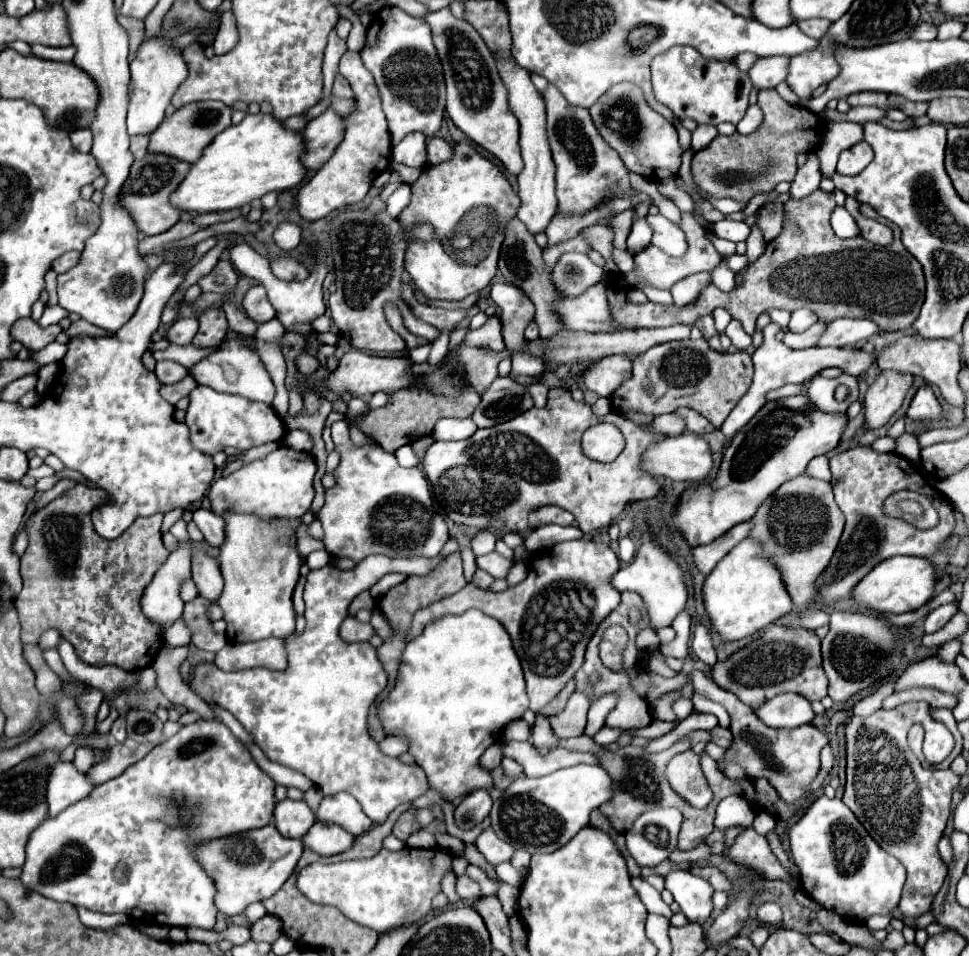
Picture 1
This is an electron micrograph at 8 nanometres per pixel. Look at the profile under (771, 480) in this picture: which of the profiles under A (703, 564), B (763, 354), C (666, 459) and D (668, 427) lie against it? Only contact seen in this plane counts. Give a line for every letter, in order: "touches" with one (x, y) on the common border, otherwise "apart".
A: touches (723, 533)
B: touches (749, 420)
C: touches (698, 482)
D: apart

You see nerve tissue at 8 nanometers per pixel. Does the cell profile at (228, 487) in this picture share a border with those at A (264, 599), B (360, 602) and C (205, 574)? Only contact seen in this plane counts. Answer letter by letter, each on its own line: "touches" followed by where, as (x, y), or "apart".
A: touches (260, 515)
B: apart
C: apart

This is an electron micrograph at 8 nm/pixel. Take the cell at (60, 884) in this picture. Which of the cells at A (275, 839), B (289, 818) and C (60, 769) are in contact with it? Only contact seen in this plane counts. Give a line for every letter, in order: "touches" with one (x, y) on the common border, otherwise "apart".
A: touches (207, 872)
B: touches (273, 811)
C: touches (73, 803)

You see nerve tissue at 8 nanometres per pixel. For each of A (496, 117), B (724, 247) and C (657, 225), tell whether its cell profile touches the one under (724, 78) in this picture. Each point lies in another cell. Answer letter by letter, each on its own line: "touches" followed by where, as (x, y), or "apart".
A: apart
B: apart
C: apart

